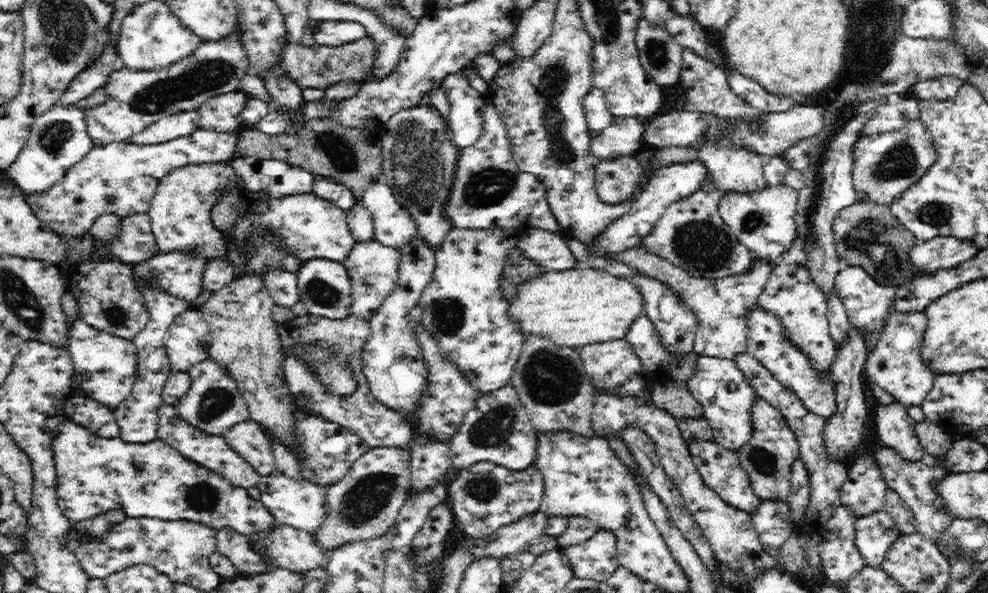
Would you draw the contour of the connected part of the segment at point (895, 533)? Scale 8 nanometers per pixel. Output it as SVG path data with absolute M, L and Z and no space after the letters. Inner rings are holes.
M884 510L877 513L866 515L865 517L857 517L855 522L855 545L862 555L866 566L878 569L881 562L889 552L889 548L898 540L901 532L898 530L897 522Z

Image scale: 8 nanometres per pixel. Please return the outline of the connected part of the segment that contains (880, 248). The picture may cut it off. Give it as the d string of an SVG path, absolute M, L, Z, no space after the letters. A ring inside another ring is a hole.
M860 201L843 208L832 223L834 240L843 266L861 266L874 279L900 287L912 278L926 275L918 271L908 256L908 252L918 238L912 234L892 213L887 205L874 201Z

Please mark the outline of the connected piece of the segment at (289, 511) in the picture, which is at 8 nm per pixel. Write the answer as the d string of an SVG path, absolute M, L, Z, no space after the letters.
M268 429L264 430L272 442L275 468L272 474L260 477L257 485L261 493L260 500L272 511L273 517L276 518L276 526L288 525L311 533L322 523L322 518L326 515L326 486L307 481L306 477L303 477L299 472L294 453L288 450L277 438L273 438L268 433Z

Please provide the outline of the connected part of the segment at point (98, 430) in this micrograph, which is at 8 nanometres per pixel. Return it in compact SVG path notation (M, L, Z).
M72 394L65 402L64 416L82 424L87 430L100 435L102 438L116 438L120 428L116 423L113 412L101 402L85 395Z

